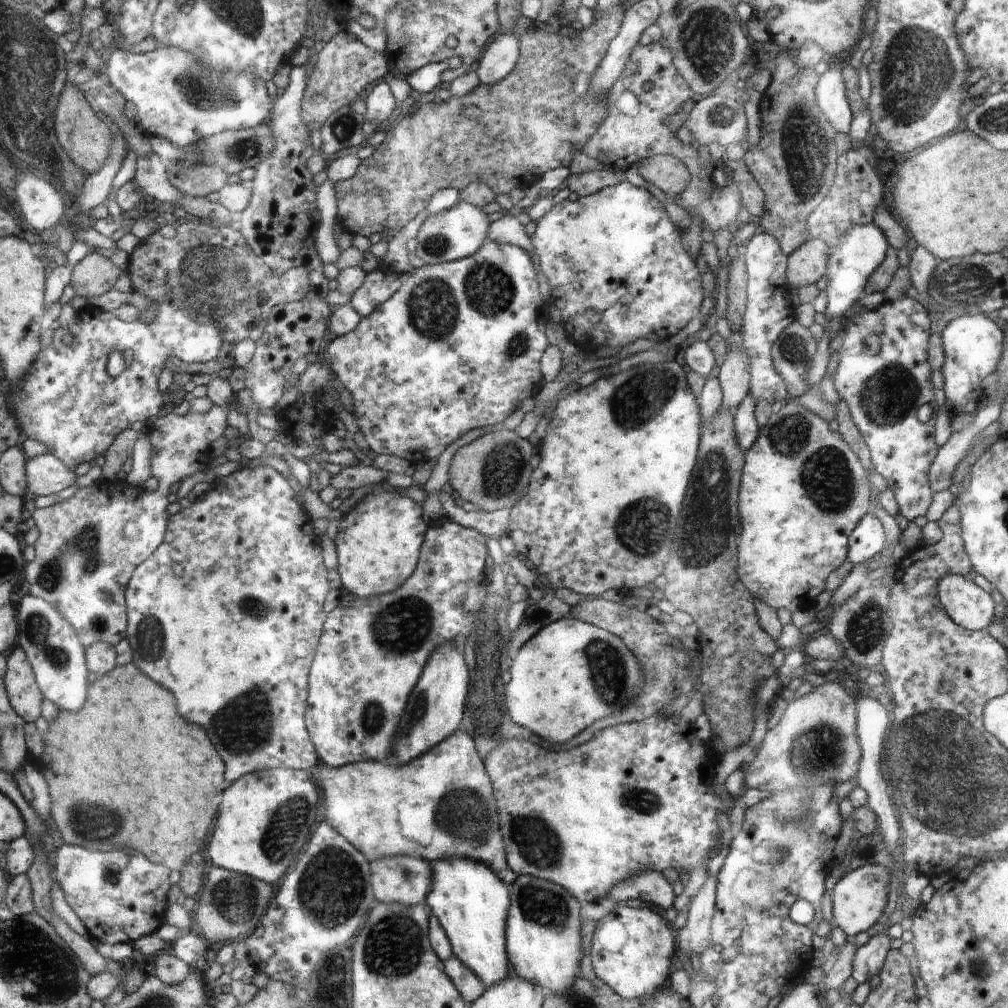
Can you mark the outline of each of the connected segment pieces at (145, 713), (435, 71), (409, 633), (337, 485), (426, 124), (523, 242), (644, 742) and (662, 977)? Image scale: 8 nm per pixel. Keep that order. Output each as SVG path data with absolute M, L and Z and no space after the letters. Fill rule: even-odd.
M136 664L119 665L110 674L99 677L90 686L94 690L94 696L88 698L88 708L82 708L80 712L66 712L66 710L61 710L60 717L51 723L51 729L46 735L47 750L44 750L44 756L42 756L42 766L44 766L44 774L46 774L46 779L51 790L54 821L56 821L56 825L58 825L57 827L61 831L66 843L84 846L88 850L104 850L104 852L134 848L138 852L144 852L150 860L156 860L155 863L167 865L171 871L182 871L186 866L186 862L190 862L190 856L196 854L196 852L200 852L206 846L204 842L208 840L208 836L212 832L212 826L216 826L214 820L216 820L218 810L220 810L220 804L224 800L224 790L230 786L226 782L226 778L224 778L226 764L220 758L216 746L212 744L208 732L202 726L190 724L186 718L182 718L182 714L178 712L178 700L176 700L174 692L166 690L162 684L158 684L156 680L152 680L150 676L146 676ZM142 742L146 742L146 754L142 754L142 750L136 748Z
M453 56L440 63L426 64L406 78L407 84L411 87L411 91L428 94L439 87L438 84L442 81L441 76L446 70L458 68L460 64L462 64L462 60L458 56Z
M440 517L428 526L426 542L422 547L416 574L413 574L403 587L397 591L369 598L357 598L347 592L341 594L338 606L328 614L327 623L323 628L324 640L320 640L320 652L316 654L316 664L312 664L312 692L307 692L307 732L312 732L312 740L316 740L316 749L319 750L320 759L323 763L330 767L339 768L346 764L360 763L364 760L385 761L391 758L396 731L399 730L399 724L402 722L408 700L416 684L422 678L423 668L431 657L431 653L444 642L452 642L452 645L463 652L468 636L471 635L475 624L480 619L480 612L483 612L483 608L488 605L488 560L492 560L492 552L488 552L488 539L489 537L484 536L483 533L464 528L463 525Z
M358 464L356 466L348 466L342 468L331 480L331 485L337 492L345 490L356 490L360 486L368 486L368 484L381 484L386 481L388 472L378 470L374 466L363 466Z
M613 4L610 6L610 10L606 14L598 13L596 14L596 20L589 28L581 28L578 24L575 25L578 29L578 34L574 38L568 36L560 35L559 33L551 33L548 29L540 30L540 28L530 28L522 39L519 40L520 48L520 58L514 66L514 70L500 82L492 84L492 86L476 86L472 92L463 96L452 96L450 100L445 102L433 102L428 103L425 106L418 105L418 111L414 116L406 116L397 123L394 129L386 130L386 139L382 144L376 147L376 150L372 152L372 156L361 160L360 167L355 173L355 176L348 178L346 180L338 181L335 183L336 192L336 202L337 202L337 221L341 225L344 232L350 235L361 235L364 237L370 237L374 233L382 233L386 229L400 231L403 230L412 220L424 211L427 207L428 200L442 188L456 188L456 190L462 191L462 188L466 188L468 182L474 182L476 178L484 184L494 184L496 188L496 194L500 193L510 193L514 188L524 188L537 183L536 178L540 178L544 172L550 171L556 168L569 168L570 160L573 160L572 156L575 157L575 153L582 151L584 144L588 143L591 139L592 134L595 135L598 126L602 124L602 120L606 118L606 96L602 96L600 100L592 100L588 98L588 82L590 82L590 76L594 74L594 70L599 68L599 65L606 58L607 52L610 50L610 45L614 41L615 37L619 35L620 28L623 25L623 21L626 19L627 4Z
M514 213L502 216L496 222L492 222L486 240L492 240L498 243L508 242L508 244L520 246L520 248L528 248L528 253L534 254L532 242L526 236L525 228L514 216Z
M658 715L650 716L642 720L640 724L630 722L630 724L612 725L596 732L594 738L586 740L582 745L578 744L562 752L536 746L523 738L512 738L512 740L500 742L486 758L483 758L483 764L486 766L488 777L491 778L491 786L499 810L508 867L517 875L531 875L561 885L574 894L580 903L586 904L604 899L604 896L607 896L616 884L624 883L624 880L629 877L642 874L646 870L664 872L668 868L677 870L684 868L688 873L701 864L712 864L713 857L717 856L721 845L724 844L724 828L720 828L720 812L730 811L735 800L730 794L724 794L729 798L724 798L724 800L720 798L720 788L716 786L718 754L716 754L716 748L712 748L714 742L714 739L699 740L692 722L684 722L678 716L660 718Z
M616 904L610 914L596 922L588 954L599 980L608 984L620 997L644 1001L652 998L652 994L670 976L674 934L666 920L658 912L650 910L648 904L642 908Z

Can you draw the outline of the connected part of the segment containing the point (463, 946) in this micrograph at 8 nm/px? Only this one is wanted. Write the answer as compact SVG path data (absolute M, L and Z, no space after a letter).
M446 856L431 862L434 887L426 907L438 920L450 942L453 957L468 966L486 988L506 980L508 973L507 919L511 907L506 884L490 865L480 860Z

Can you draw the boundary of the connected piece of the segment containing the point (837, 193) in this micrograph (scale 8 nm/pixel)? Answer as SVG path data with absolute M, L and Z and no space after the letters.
M848 150L846 154L840 156L840 168L834 174L826 198L820 202L820 206L816 206L816 212L812 212L808 218L808 232L812 239L820 238L828 248L832 248L850 228L864 226L866 222L872 223L872 216L876 214L877 208L883 205L880 200L882 200L880 178L858 150Z

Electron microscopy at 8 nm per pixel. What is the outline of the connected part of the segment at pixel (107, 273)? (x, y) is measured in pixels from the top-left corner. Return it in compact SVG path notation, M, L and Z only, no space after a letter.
M91 252L76 266L72 274L75 295L90 298L108 294L118 284L122 273L122 268L116 266L110 258Z

